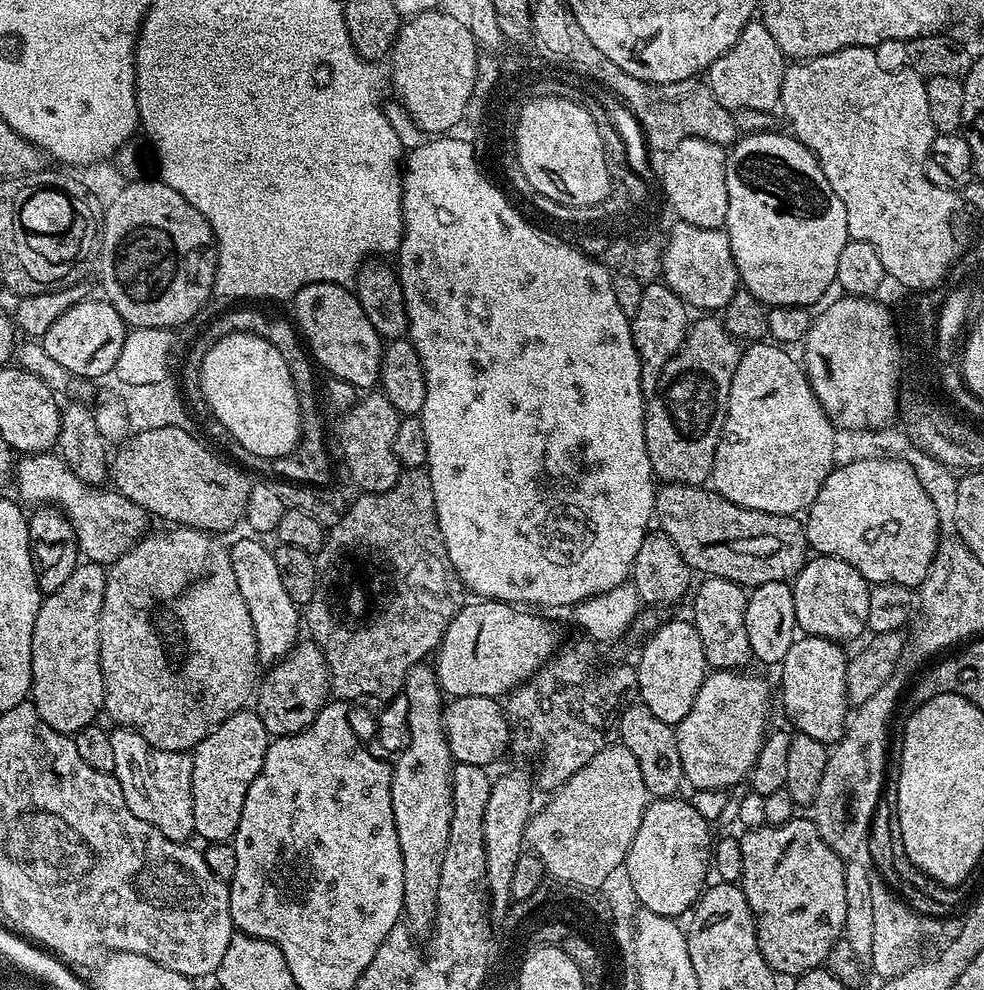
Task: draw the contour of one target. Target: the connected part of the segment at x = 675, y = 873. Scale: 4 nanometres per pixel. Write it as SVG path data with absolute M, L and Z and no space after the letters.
M656 798L649 803L622 865L623 871L628 871L633 894L640 899L639 907L673 918L680 918L684 911L685 915L700 899L714 852L714 837L708 833L709 821L694 810L691 802L680 799Z

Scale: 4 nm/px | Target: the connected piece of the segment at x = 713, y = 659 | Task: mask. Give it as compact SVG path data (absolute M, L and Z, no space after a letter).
M709 576L701 579L700 589L692 600L690 619L695 624L698 634L702 638L702 650L706 654L706 662L712 670L740 670L745 667L747 660L753 659L750 650L750 638L746 638L746 606L748 592L741 585L730 582L726 578Z

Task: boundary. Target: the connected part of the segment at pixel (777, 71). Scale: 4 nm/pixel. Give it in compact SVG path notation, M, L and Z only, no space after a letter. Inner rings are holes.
M750 22L742 30L742 34L738 34L738 42L734 42L734 46L730 46L730 50L726 54L719 56L708 67L706 83L714 94L714 98L718 98L718 102L722 102L722 106L726 109L745 108L746 110L762 110L771 113L780 102L785 67L786 57L784 51L778 46L778 42L774 42L774 34L770 34L770 30L766 30L763 22Z

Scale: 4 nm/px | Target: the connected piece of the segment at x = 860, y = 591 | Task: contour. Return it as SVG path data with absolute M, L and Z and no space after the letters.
M813 555L791 585L796 626L803 635L837 642L856 640L865 635L870 610L870 585L868 579L850 566L850 562L842 562L842 558L833 556Z

